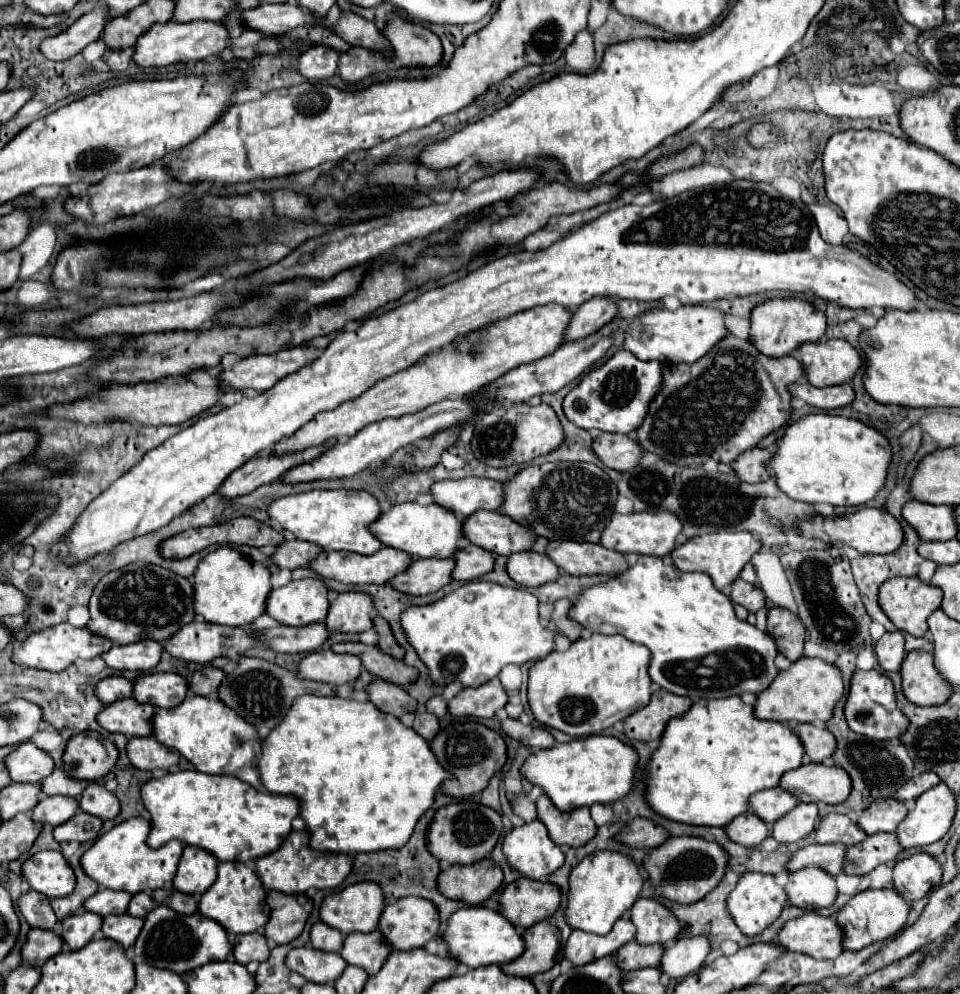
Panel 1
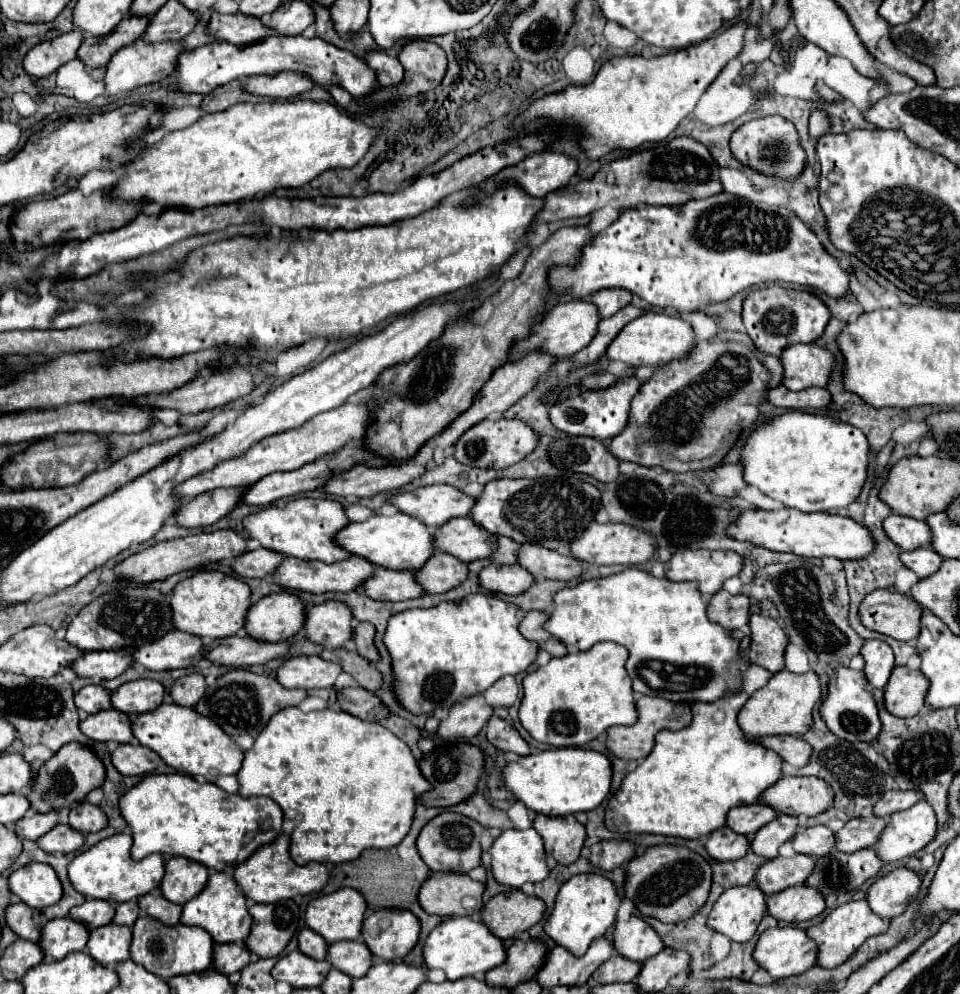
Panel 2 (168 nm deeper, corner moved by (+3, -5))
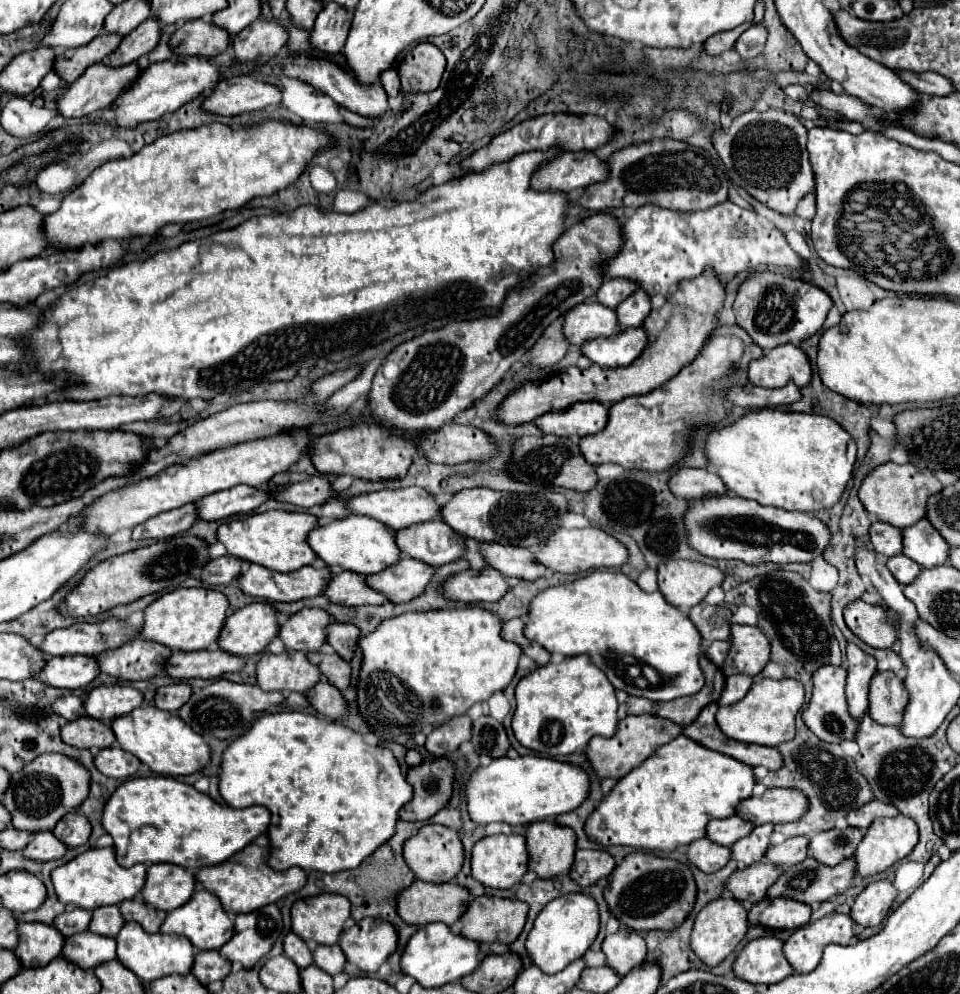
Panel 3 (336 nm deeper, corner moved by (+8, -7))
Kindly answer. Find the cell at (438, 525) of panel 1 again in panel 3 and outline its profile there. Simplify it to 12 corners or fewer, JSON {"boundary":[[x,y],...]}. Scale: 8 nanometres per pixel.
{"boundary":[[351,514],[307,542],[329,568],[363,576],[393,566],[393,532]]}

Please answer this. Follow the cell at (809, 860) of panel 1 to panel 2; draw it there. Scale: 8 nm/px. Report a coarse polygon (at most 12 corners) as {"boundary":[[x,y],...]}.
{"boundary":[[806,854],[772,858],[756,882],[774,894],[806,882],[816,860]]}

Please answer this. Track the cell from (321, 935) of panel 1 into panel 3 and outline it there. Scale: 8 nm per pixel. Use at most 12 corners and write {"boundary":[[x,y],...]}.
{"boundary":[[293,932],[283,938],[283,952],[307,968],[313,964],[313,952],[307,942]]}

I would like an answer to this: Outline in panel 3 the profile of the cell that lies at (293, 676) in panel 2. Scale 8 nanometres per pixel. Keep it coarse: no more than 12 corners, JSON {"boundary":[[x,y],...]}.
{"boundary":[[263,652],[261,690],[305,694],[321,678],[303,652]]}

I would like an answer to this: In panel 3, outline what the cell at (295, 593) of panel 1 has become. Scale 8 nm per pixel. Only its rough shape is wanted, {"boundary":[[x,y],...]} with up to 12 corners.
{"boundary":[[257,602],[231,612],[219,648],[261,654],[277,636],[277,612]]}

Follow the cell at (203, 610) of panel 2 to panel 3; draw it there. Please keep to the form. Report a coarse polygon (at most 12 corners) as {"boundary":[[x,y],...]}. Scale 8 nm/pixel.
{"boundary":[[177,588],[145,608],[139,634],[183,652],[215,650],[229,602]]}

